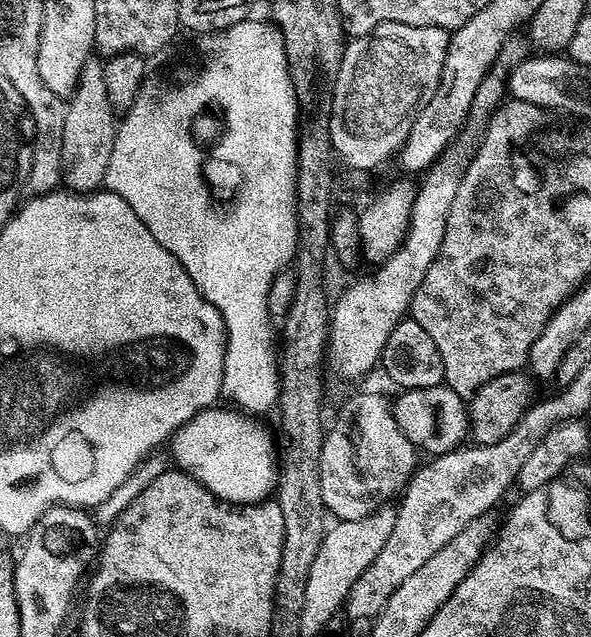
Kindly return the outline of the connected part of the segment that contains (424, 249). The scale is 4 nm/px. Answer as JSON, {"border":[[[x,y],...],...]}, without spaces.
{"border":[[[499,67],[490,68],[488,74],[481,79],[480,85],[476,88],[475,97],[472,98],[470,107],[469,127],[459,132],[455,137],[454,143],[450,144],[441,155],[438,156],[436,163],[428,168],[421,177],[417,188],[412,206],[412,214],[409,216],[409,229],[405,234],[405,242],[397,248],[390,259],[379,265],[372,279],[366,278],[358,280],[350,285],[337,300],[335,306],[333,303],[330,317],[330,326],[328,329],[328,364],[335,368],[340,375],[346,380],[358,380],[361,376],[366,376],[375,367],[379,367],[382,359],[382,352],[385,350],[385,344],[393,330],[404,319],[405,314],[409,311],[411,298],[414,297],[416,290],[423,281],[424,274],[430,269],[432,262],[437,258],[440,246],[443,245],[444,230],[447,229],[448,213],[451,210],[453,199],[456,198],[456,191],[462,184],[463,174],[472,157],[478,136],[471,131],[472,128],[481,129],[489,123],[499,105],[503,103],[507,95],[507,73],[500,72]]]}

